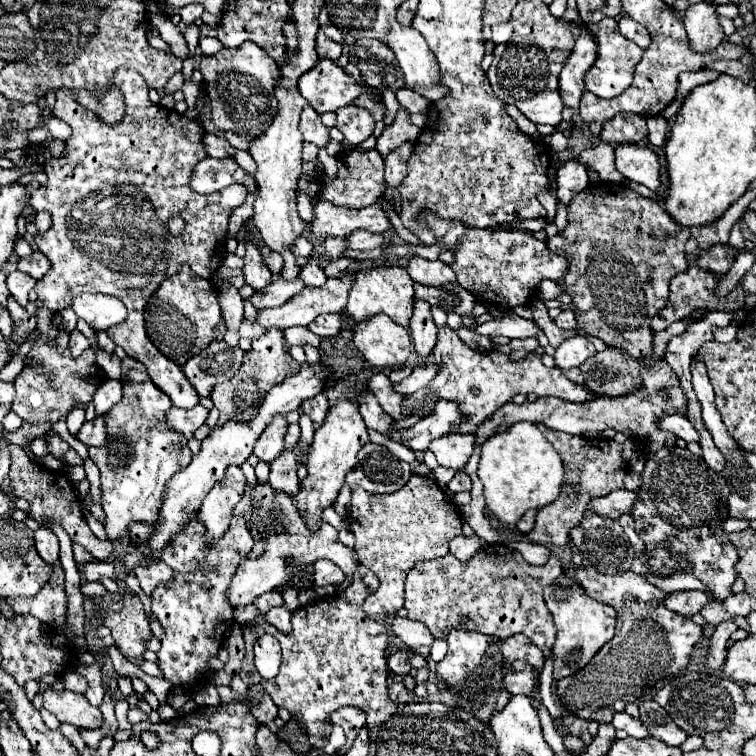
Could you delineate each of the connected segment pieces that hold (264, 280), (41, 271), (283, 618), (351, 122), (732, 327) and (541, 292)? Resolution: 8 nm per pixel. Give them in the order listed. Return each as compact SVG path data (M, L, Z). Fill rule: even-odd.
M245 234L243 238L245 242L245 266L243 266L243 276L245 276L245 282L251 286L251 288L265 288L271 284L273 280L273 274L271 270L263 264L263 258L261 258L261 252L259 252L259 246L257 246L257 240L253 238L253 234Z
M35 250L31 256L21 258L19 264L17 264L17 268L19 268L21 272L33 276L35 280L39 280L39 278L43 278L43 276L51 270L51 264L49 264L49 260L47 260L45 254L41 254L39 250Z
M277 606L277 608L271 608L267 614L265 614L265 620L269 624L273 624L277 630L281 632L287 632L291 628L291 610L287 606Z
M347 104L347 106L339 108L335 114L337 114L335 128L345 136L345 140L351 146L359 146L373 134L375 120L367 108Z
M730 324L725 329L713 327L714 339L720 343L728 343L736 337L738 328L738 324Z
M543 280L537 289L538 297L542 300L553 300L563 293L563 288L551 280Z

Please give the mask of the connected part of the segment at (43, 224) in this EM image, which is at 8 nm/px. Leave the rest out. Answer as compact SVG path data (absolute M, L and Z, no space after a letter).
M39 211L35 214L34 223L36 225L38 232L44 233L50 228L52 224L52 219L50 214L46 211Z

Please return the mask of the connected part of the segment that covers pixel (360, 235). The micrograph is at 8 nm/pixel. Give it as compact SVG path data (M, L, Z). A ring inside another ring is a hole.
M357 230L347 236L351 250L373 250L383 246L383 234L375 234L369 230Z

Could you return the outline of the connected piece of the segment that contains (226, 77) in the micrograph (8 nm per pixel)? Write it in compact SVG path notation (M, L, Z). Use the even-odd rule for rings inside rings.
M245 42L235 50L221 48L217 54L203 56L199 70L203 72L203 94L209 96L211 120L221 130L231 130L245 142L251 142L267 132L273 118L277 116L275 86L281 80L281 70L273 58L253 44Z

